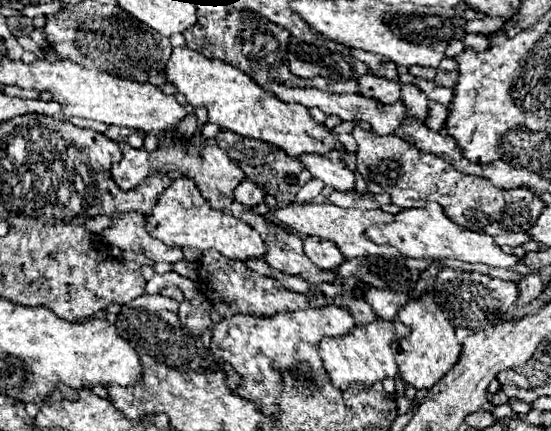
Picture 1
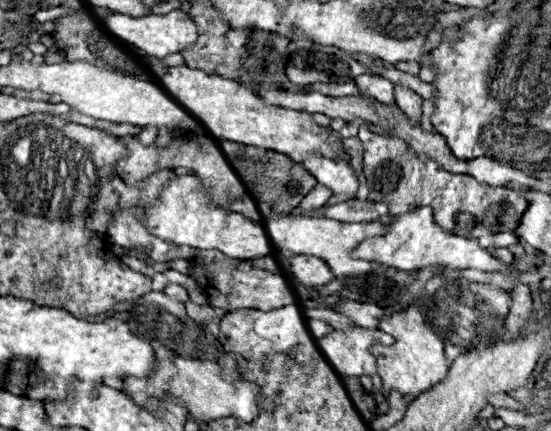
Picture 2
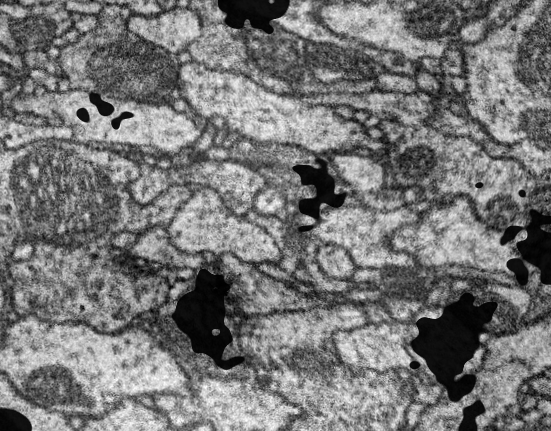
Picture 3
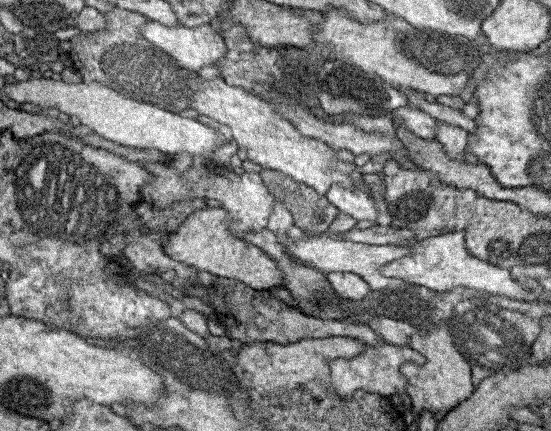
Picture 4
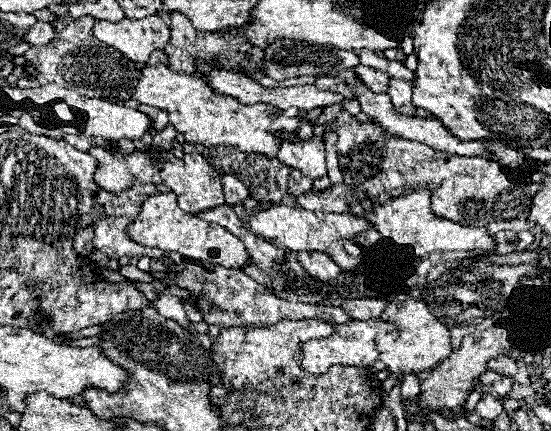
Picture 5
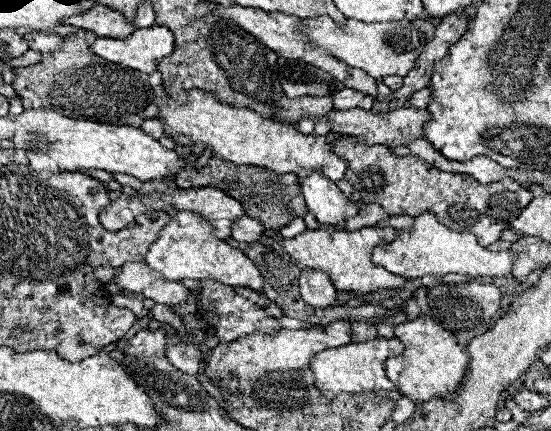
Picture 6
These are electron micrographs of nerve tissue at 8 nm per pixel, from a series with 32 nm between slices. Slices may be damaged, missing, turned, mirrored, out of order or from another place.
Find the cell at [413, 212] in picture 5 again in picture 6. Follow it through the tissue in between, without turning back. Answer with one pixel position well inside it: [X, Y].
[425, 250]

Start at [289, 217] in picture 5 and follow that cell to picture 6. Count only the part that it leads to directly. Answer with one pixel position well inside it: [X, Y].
[347, 257]

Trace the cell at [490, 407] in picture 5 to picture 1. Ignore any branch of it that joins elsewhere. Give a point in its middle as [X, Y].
[479, 420]

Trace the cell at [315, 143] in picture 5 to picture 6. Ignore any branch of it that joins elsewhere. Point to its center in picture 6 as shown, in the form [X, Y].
[328, 205]

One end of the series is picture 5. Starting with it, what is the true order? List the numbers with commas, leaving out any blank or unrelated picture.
5, 4, 2, 1, 3, 6

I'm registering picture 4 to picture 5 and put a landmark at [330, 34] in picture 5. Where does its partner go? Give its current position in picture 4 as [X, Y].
[376, 64]

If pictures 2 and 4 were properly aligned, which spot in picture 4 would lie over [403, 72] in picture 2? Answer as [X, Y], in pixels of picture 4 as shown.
[447, 107]

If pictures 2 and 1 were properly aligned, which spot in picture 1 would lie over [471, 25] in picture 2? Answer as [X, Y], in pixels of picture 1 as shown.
[495, 34]

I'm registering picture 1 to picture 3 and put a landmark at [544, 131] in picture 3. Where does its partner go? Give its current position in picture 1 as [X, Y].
[520, 153]

